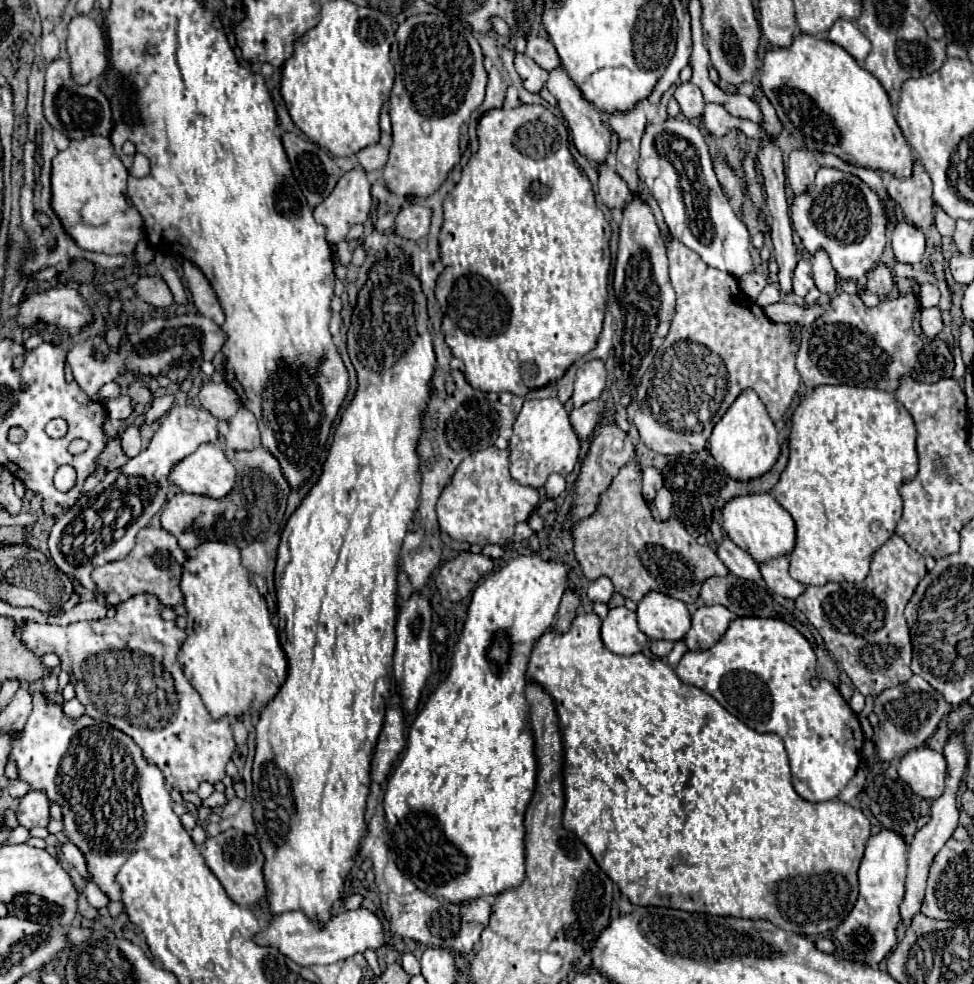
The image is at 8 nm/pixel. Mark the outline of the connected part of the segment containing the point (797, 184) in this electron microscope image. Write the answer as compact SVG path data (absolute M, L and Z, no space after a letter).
M810 147L794 149L790 153L788 171L786 171L792 191L794 193L806 191L806 187L812 183L818 169L820 169L820 163L818 163L818 151L816 149L810 149Z

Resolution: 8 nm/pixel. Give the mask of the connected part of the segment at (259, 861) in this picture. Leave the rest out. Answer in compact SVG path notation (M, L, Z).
M226 829L218 833L216 837L206 839L206 843L200 847L200 853L208 865L208 869L218 877L222 887L226 889L228 897L240 905L240 907L252 907L260 899L268 895L266 881L264 881L264 853L260 849L260 843L254 835L248 835L238 829Z

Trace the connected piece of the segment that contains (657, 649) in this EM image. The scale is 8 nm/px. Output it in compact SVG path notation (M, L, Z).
M650 641L650 651L662 659L668 657L668 653L672 651L674 643L668 643L668 641Z

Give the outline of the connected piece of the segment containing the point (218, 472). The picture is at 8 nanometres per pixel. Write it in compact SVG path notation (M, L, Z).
M200 445L170 469L168 481L184 493L224 497L234 487L236 469L220 447Z

